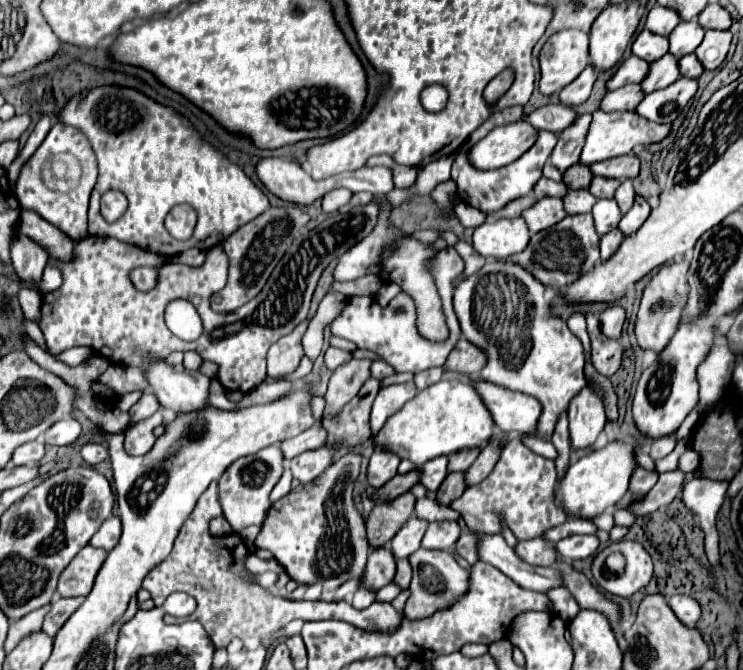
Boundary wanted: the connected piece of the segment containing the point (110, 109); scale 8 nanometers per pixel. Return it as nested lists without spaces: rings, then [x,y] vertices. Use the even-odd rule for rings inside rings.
[[[98,87],[92,91],[82,91],[80,95],[72,97],[70,103],[58,115],[58,121],[66,125],[78,127],[90,141],[96,159],[98,159],[98,183],[90,197],[90,235],[94,237],[116,237],[124,243],[138,245],[146,251],[160,253],[164,257],[178,255],[190,247],[198,247],[200,251],[210,251],[242,225],[250,223],[258,215],[270,208],[270,202],[264,193],[246,177],[246,173],[230,163],[220,151],[210,147],[206,141],[200,139],[198,131],[180,117],[174,109],[162,107],[148,99],[146,95],[126,89],[126,87]],[[106,191],[122,191],[128,197],[128,211],[114,223],[106,223],[100,213],[100,197]],[[178,203],[188,203],[198,213],[198,223],[194,235],[188,241],[176,241],[164,227],[164,217],[170,209]]]

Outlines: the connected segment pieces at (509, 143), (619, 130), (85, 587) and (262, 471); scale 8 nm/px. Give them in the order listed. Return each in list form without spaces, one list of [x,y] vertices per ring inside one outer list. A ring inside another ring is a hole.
[[[522,119],[522,121],[516,121],[516,123],[508,123],[508,125],[496,127],[482,141],[472,145],[470,161],[478,169],[498,169],[498,167],[504,167],[504,165],[516,161],[520,155],[524,155],[536,143],[536,139],[538,139],[538,129],[532,127],[528,121]]]
[[[594,111],[594,121],[588,131],[586,145],[580,155],[580,163],[592,165],[596,161],[604,161],[610,157],[626,155],[630,153],[636,145],[650,145],[650,143],[660,143],[664,137],[668,137],[672,125],[660,125],[644,119],[636,111],[614,111],[614,113],[604,113],[604,111]]]
[[[92,545],[84,547],[76,559],[66,567],[64,575],[60,575],[58,593],[60,597],[86,597],[92,591],[96,573],[100,571],[102,563],[106,559],[106,551],[94,549]]]
[[[270,445],[266,449],[260,449],[254,455],[248,455],[248,457],[242,457],[242,459],[234,461],[224,471],[224,475],[218,481],[218,485],[220,485],[220,503],[222,503],[222,509],[224,509],[224,517],[228,519],[230,527],[234,531],[242,531],[248,525],[262,525],[262,521],[266,519],[268,507],[270,507],[268,495],[284,473],[282,461],[284,461],[284,455],[282,455],[280,447]]]

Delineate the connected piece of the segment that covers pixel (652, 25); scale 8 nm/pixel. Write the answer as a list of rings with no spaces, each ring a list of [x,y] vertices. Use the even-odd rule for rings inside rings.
[[[660,5],[650,9],[646,17],[646,29],[656,35],[670,35],[670,31],[674,31],[678,23],[680,23],[680,17],[676,15],[676,11],[668,7],[660,7]]]

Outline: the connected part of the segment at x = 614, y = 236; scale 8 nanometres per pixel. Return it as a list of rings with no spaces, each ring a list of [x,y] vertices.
[[[616,229],[616,231],[610,231],[608,235],[604,235],[602,237],[602,241],[600,241],[600,251],[602,251],[602,261],[606,261],[606,259],[610,259],[610,255],[614,255],[616,251],[618,251],[618,247],[620,247],[620,243],[622,243],[622,235],[620,235],[620,231]]]

